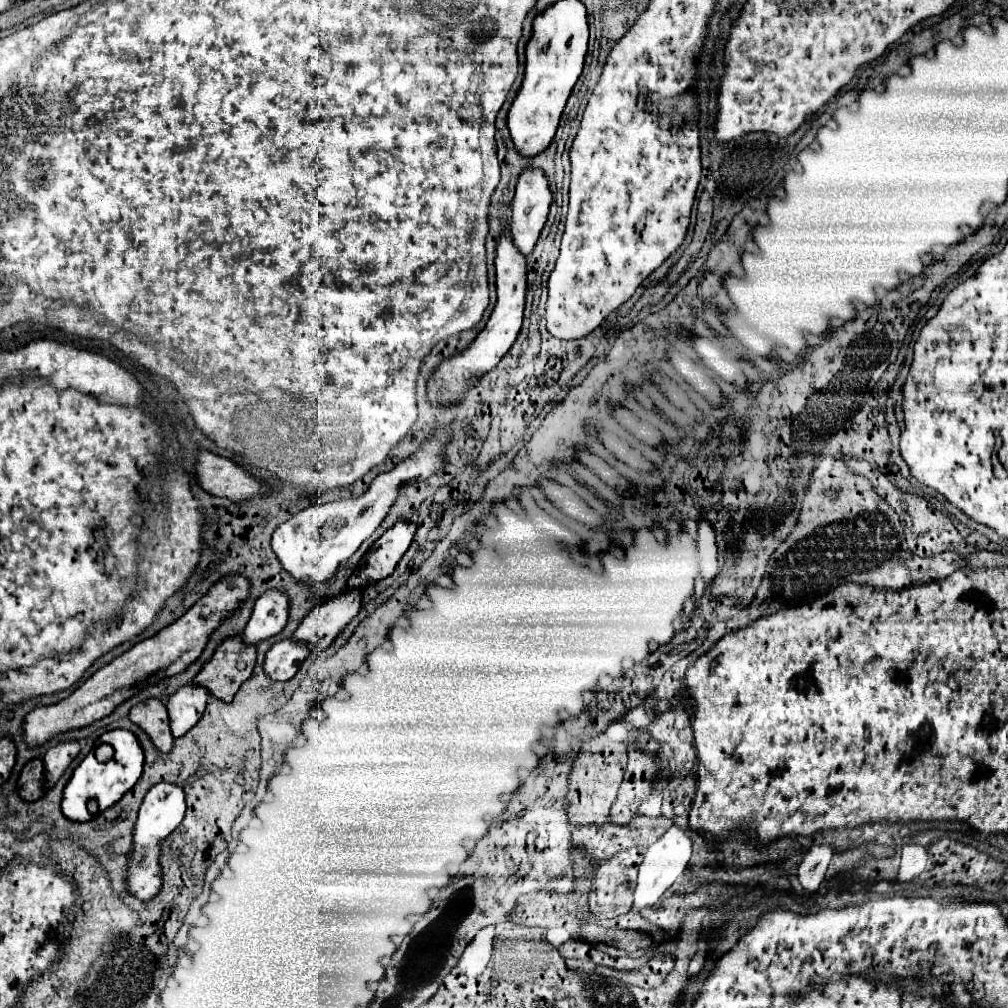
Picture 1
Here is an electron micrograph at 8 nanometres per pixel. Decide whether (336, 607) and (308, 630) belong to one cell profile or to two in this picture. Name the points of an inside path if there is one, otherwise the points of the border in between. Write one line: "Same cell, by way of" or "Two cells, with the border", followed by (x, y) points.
Same cell, by way of (323, 612)

